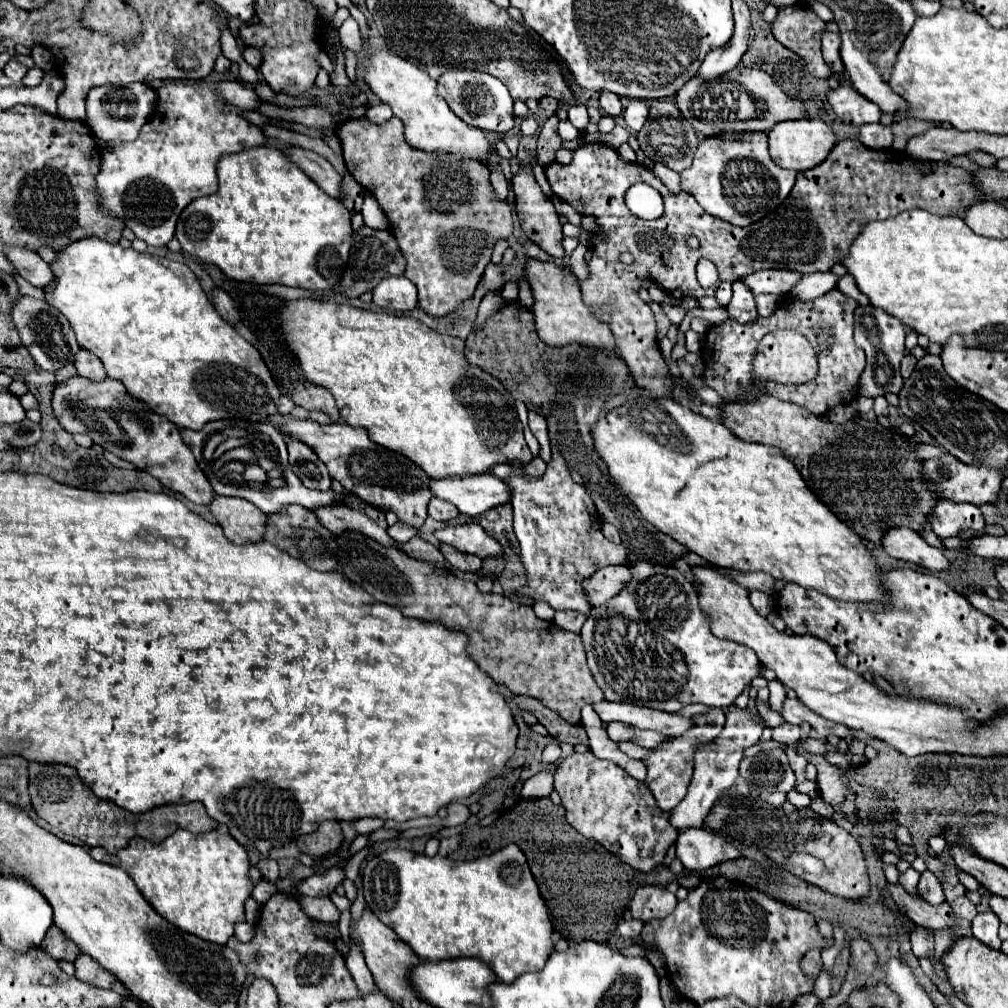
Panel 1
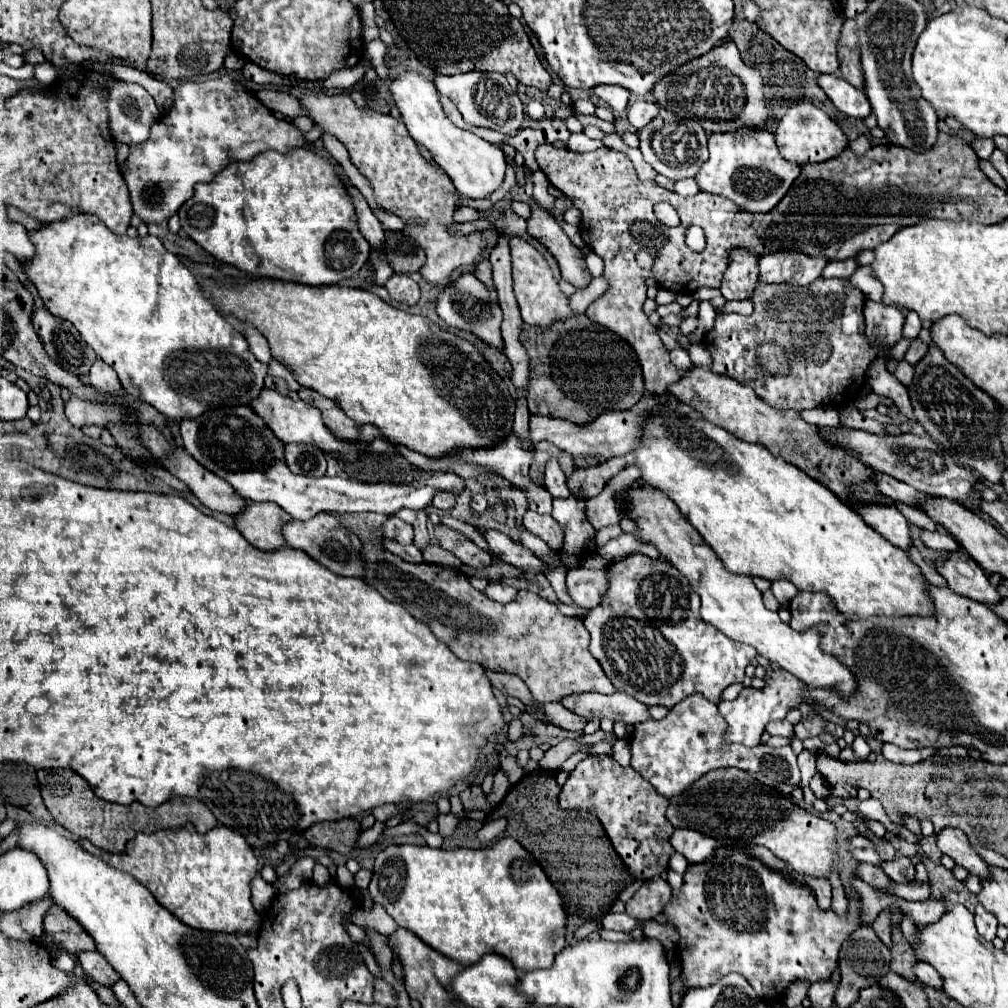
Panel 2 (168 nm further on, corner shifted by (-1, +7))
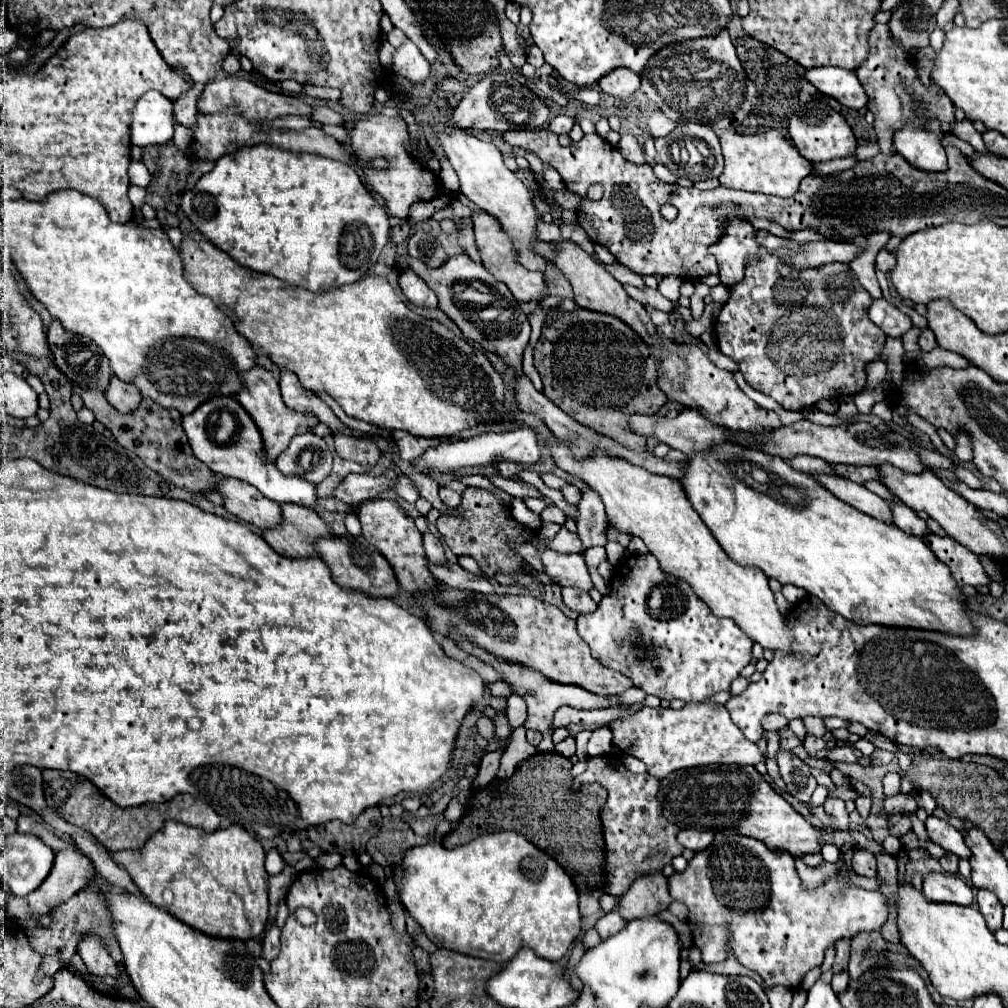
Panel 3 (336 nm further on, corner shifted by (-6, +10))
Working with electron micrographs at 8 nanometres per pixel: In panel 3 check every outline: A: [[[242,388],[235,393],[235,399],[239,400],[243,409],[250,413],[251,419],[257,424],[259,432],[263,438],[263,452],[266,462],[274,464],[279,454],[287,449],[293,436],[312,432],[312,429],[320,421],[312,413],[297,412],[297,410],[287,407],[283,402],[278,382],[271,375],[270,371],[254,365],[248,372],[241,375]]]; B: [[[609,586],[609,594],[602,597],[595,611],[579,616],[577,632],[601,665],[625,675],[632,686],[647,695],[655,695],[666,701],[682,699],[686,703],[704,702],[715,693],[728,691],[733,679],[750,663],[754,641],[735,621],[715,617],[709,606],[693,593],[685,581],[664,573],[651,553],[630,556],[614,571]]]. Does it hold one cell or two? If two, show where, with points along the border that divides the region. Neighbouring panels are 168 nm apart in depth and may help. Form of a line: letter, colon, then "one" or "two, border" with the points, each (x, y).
A: one
B: one

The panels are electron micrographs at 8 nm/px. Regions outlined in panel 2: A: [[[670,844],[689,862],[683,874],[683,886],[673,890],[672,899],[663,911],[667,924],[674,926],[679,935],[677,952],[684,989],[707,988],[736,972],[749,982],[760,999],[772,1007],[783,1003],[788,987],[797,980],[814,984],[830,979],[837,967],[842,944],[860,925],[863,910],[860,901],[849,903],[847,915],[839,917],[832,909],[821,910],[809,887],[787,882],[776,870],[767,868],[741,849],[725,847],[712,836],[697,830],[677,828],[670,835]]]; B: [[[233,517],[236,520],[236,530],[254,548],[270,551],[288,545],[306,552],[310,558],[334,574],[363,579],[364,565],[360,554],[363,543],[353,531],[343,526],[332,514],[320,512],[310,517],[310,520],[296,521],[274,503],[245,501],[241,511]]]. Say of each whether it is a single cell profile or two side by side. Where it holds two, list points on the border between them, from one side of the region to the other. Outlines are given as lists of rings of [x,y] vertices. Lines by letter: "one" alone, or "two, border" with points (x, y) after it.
A: two, border (723, 846), (705, 861), (689, 865)
B: two, border (290, 518), (281, 527), (282, 537), (286, 544)

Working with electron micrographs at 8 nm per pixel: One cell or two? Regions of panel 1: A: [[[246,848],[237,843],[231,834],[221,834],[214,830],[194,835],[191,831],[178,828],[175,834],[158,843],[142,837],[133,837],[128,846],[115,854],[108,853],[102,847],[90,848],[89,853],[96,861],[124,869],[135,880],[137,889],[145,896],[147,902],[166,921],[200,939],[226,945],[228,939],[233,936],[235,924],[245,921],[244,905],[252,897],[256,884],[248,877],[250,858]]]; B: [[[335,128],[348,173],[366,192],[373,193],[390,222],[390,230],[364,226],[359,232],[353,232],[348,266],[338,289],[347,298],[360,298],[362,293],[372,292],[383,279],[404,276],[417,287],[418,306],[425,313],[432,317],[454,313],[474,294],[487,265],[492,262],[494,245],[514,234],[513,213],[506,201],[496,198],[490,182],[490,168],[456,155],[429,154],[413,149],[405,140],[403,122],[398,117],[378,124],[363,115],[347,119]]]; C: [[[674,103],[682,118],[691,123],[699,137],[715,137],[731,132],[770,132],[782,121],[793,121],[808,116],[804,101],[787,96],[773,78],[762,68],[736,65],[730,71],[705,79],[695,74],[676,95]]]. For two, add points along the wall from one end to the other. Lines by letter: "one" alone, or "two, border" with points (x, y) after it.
A: one
B: two, border (390, 229), (405, 259), (404, 275)
C: one

